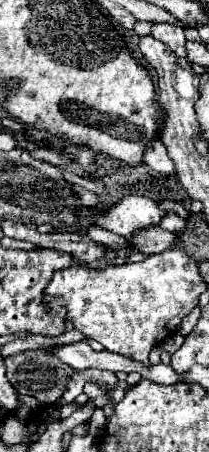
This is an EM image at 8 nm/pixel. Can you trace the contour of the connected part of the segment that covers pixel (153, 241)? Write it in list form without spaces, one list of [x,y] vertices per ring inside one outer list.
[[[156,226],[156,228],[148,228],[148,230],[138,230],[130,238],[130,244],[142,254],[158,254],[158,252],[168,250],[174,244],[174,240],[176,240],[176,236],[172,232]]]

